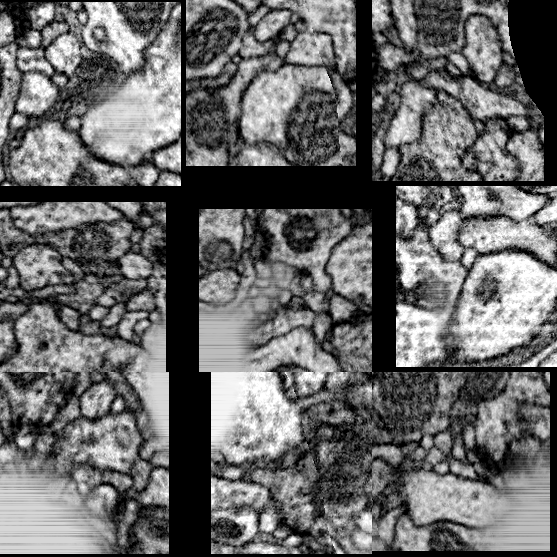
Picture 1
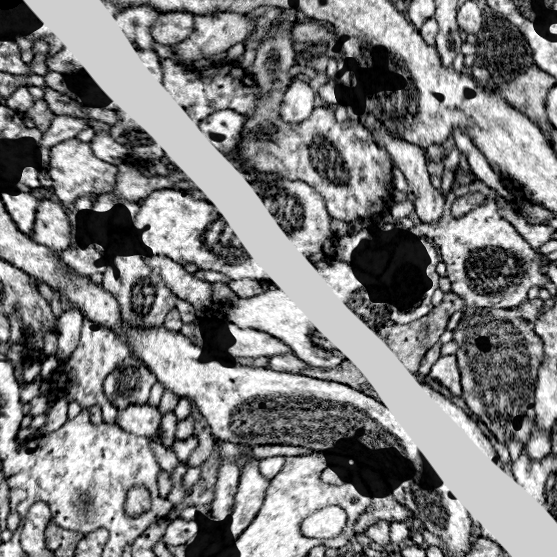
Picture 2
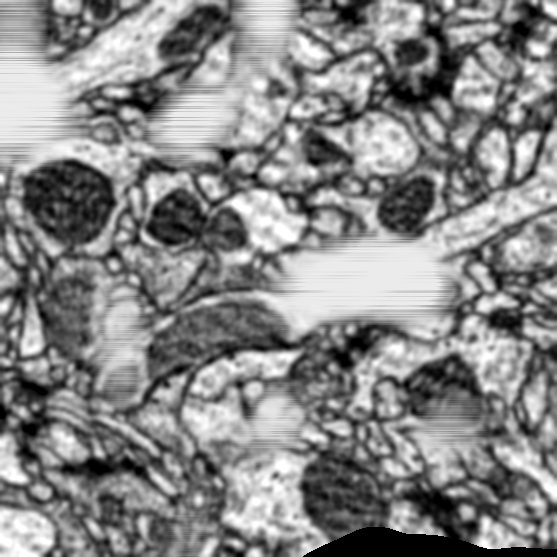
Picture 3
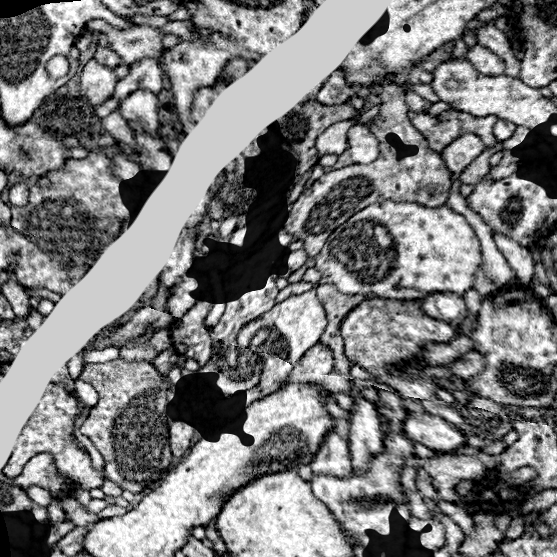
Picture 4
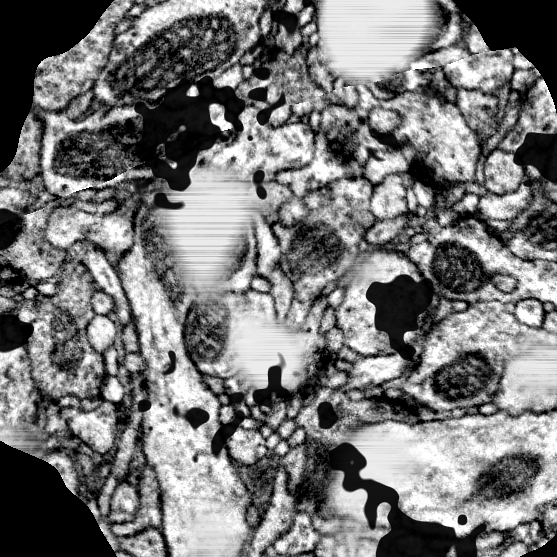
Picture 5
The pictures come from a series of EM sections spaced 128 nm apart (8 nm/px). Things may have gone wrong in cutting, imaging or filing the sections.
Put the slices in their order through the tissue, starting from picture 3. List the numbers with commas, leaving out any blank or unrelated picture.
3, 2, 4, 1, 5

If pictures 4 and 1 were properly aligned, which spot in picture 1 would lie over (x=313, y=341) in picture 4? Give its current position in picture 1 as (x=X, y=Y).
(x=251, y=134)

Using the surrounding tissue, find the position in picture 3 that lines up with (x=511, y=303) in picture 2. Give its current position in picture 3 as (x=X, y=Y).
(x=53, y=236)

